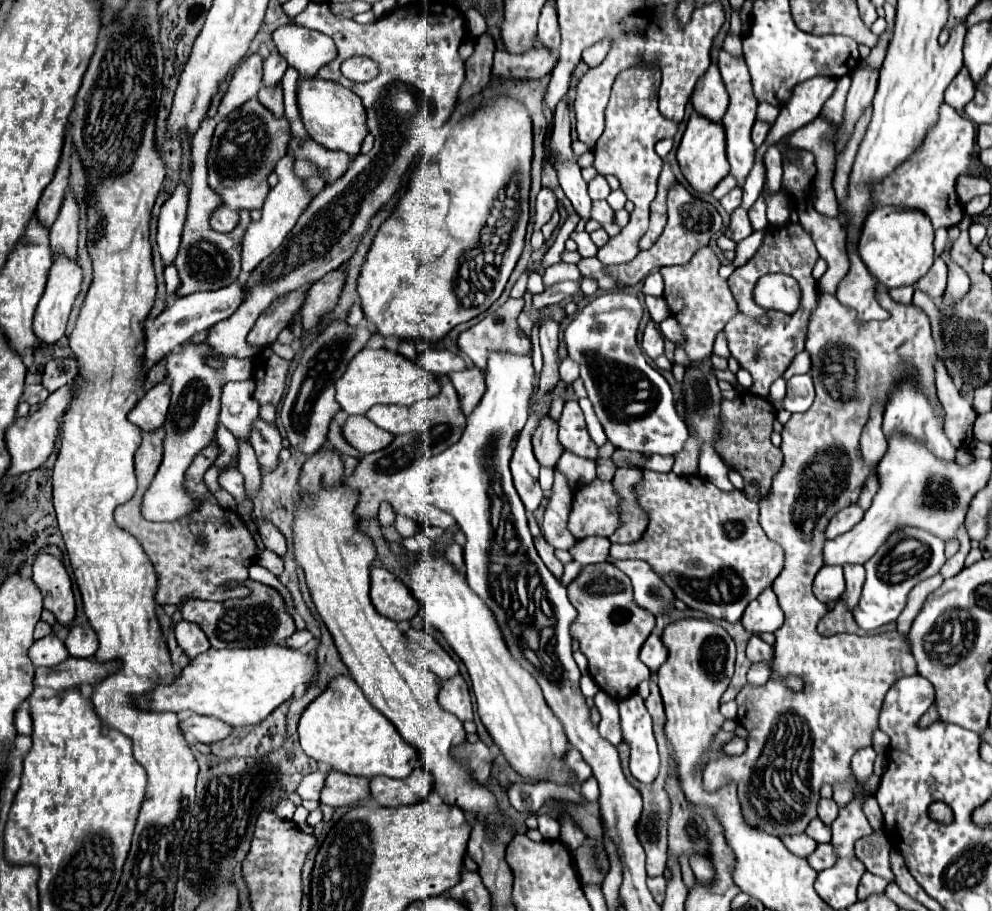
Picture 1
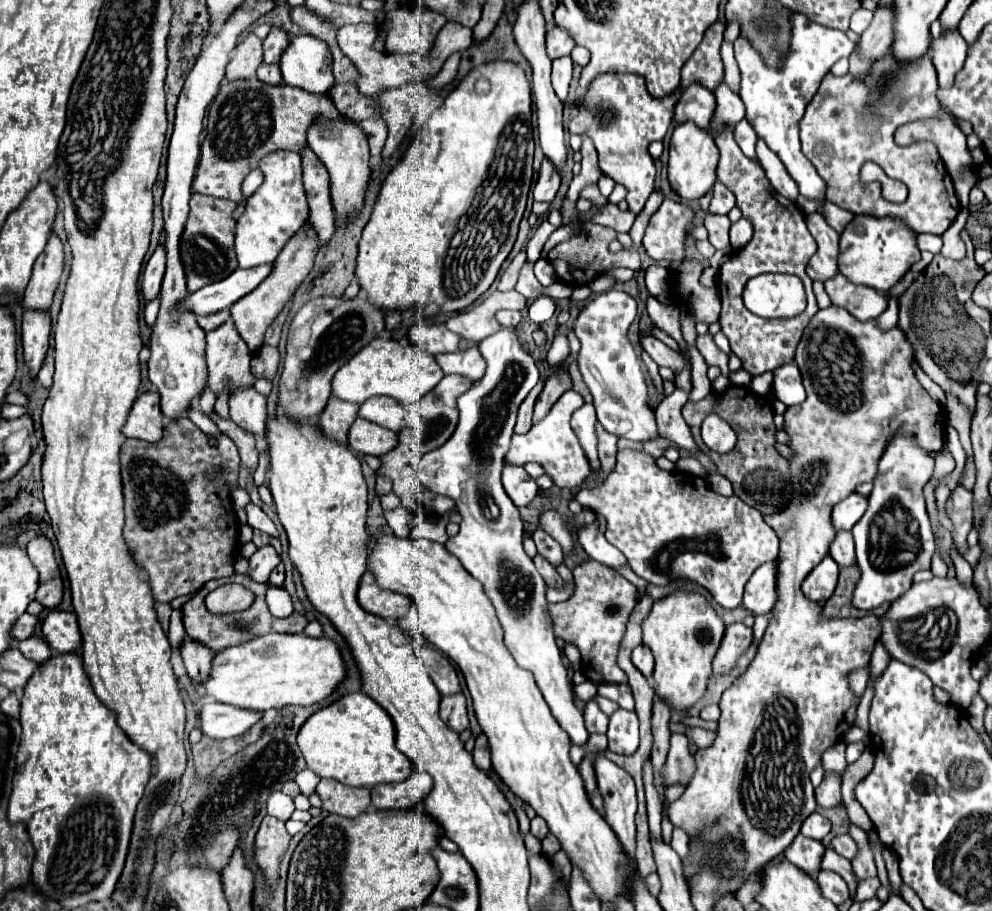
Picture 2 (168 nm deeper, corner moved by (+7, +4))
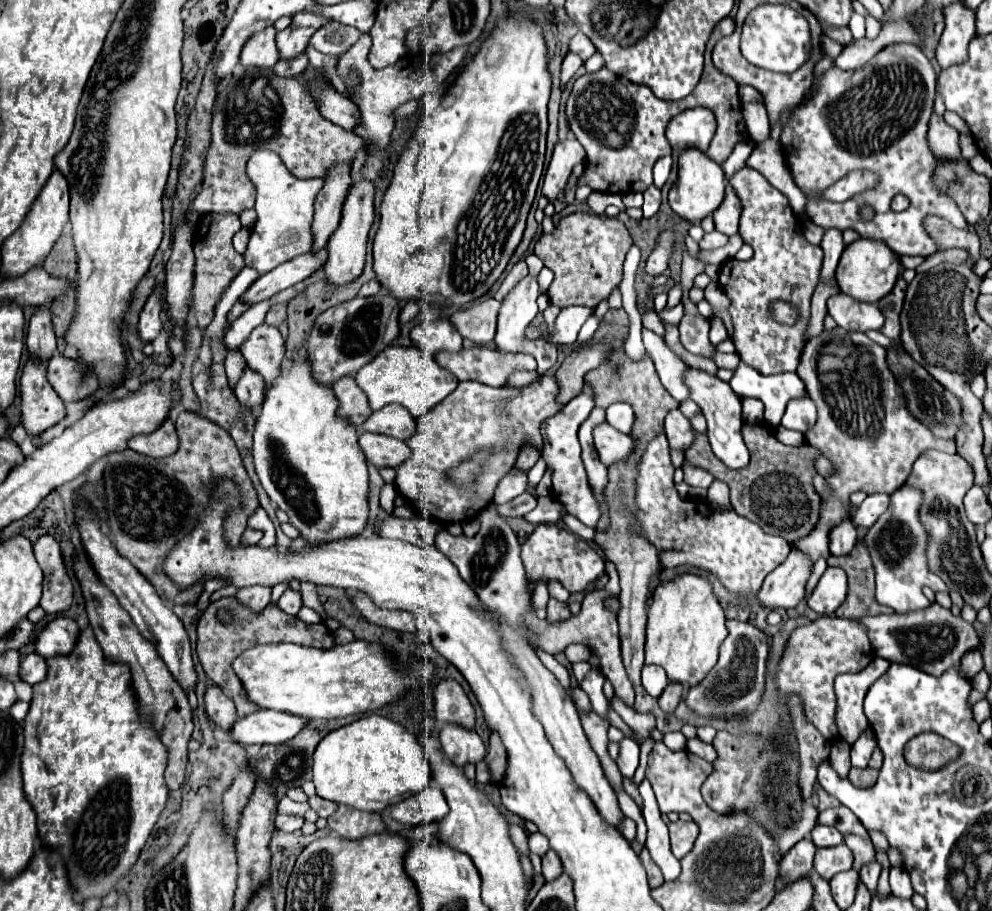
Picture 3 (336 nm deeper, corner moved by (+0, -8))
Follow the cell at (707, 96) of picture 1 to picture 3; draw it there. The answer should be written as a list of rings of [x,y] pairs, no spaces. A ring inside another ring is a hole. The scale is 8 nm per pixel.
[[[690,108],[678,114],[666,130],[666,138],[676,150],[684,148],[700,148],[708,150],[710,140],[716,132],[716,118],[708,108]]]

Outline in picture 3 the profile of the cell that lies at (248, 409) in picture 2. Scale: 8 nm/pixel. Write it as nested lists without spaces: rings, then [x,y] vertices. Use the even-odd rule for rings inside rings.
[[[246,368],[246,372],[242,374],[240,382],[234,388],[234,394],[244,408],[248,408],[254,416],[258,416],[264,402],[264,394],[266,394],[260,374],[254,374],[254,370]]]

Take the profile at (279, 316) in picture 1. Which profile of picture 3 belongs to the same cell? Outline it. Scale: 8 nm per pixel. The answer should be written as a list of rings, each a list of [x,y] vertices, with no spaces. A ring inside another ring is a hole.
[[[334,166],[332,174],[326,174],[324,188],[320,190],[316,202],[314,202],[314,246],[312,252],[320,252],[326,248],[330,234],[338,228],[342,213],[342,202],[346,196],[346,190],[350,188],[350,166]]]

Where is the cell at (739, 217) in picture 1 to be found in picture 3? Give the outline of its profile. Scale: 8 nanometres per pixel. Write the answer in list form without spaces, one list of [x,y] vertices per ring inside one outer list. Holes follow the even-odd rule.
[[[714,230],[710,234],[704,234],[704,238],[700,240],[700,248],[702,250],[716,250],[716,248],[726,246],[726,242],[728,242],[728,236],[718,232],[718,230]]]

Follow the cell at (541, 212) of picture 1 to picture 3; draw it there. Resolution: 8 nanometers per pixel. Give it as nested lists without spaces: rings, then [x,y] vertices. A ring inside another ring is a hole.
[[[568,138],[564,142],[558,142],[554,148],[554,156],[550,160],[550,166],[544,174],[542,194],[550,202],[558,200],[558,196],[566,190],[572,168],[584,160],[586,160],[586,152],[576,138]]]

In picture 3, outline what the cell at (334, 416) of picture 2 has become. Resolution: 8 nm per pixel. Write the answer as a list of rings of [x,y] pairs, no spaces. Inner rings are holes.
[[[346,376],[346,378],[338,380],[332,390],[340,402],[338,414],[342,418],[346,418],[350,424],[354,424],[356,428],[360,428],[368,420],[372,410],[366,402],[366,396],[362,396],[362,390],[356,386],[354,378]]]

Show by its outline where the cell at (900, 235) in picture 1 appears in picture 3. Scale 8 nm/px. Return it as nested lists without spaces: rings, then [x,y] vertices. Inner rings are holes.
[[[860,238],[856,242],[852,242],[850,246],[844,248],[842,258],[838,262],[836,268],[836,280],[838,286],[844,294],[860,300],[860,302],[880,302],[886,294],[890,294],[890,290],[896,286],[896,280],[902,274],[902,264],[900,264],[900,256],[894,254],[886,242],[882,240],[866,240]]]

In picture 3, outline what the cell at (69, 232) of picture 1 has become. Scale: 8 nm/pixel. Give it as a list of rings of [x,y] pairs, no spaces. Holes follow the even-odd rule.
[[[38,306],[30,318],[28,334],[26,334],[26,346],[30,356],[36,356],[40,360],[50,360],[52,352],[56,350],[56,336],[52,330],[52,314],[50,306]]]

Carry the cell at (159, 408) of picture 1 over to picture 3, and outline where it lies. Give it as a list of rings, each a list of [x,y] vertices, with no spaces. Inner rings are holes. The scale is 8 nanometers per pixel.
[[[164,420],[154,432],[150,434],[140,434],[128,440],[128,448],[144,454],[144,456],[152,456],[152,458],[164,458],[174,454],[174,450],[178,448],[178,436],[174,430],[172,420]]]

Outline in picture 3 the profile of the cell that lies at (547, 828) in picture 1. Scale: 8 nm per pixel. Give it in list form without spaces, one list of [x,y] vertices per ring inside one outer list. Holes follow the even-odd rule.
[[[536,832],[536,834],[530,834],[530,838],[528,838],[528,848],[530,848],[532,852],[536,852],[538,856],[544,856],[544,854],[550,850],[550,842],[548,842],[548,838],[546,838],[544,834]]]

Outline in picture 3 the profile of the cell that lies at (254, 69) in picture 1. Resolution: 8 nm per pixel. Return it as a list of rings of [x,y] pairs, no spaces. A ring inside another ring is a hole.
[[[272,26],[254,34],[254,38],[250,38],[250,42],[246,42],[246,46],[242,48],[242,54],[240,54],[242,66],[244,68],[272,68],[280,60],[274,36],[276,36],[276,30]]]

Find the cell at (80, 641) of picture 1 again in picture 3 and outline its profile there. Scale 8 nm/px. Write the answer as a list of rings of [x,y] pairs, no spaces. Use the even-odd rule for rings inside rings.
[[[56,618],[52,620],[36,640],[36,652],[44,658],[56,654],[70,654],[78,642],[80,628],[70,618]]]

